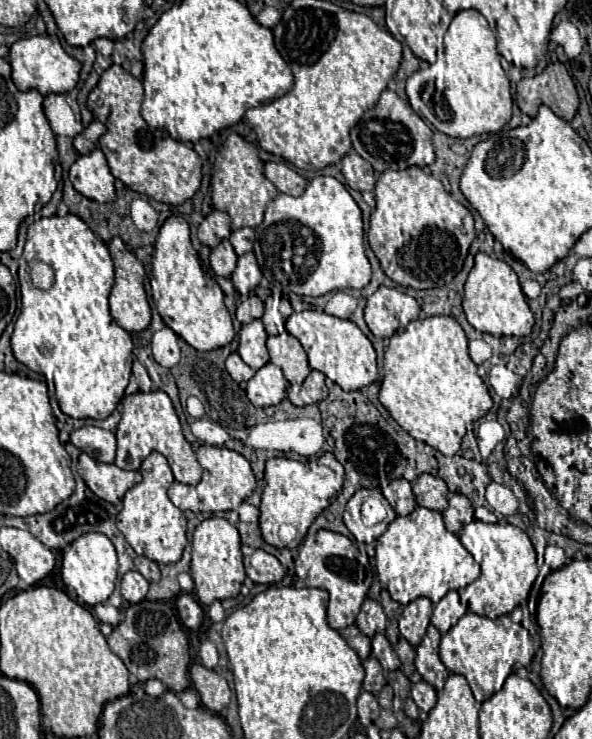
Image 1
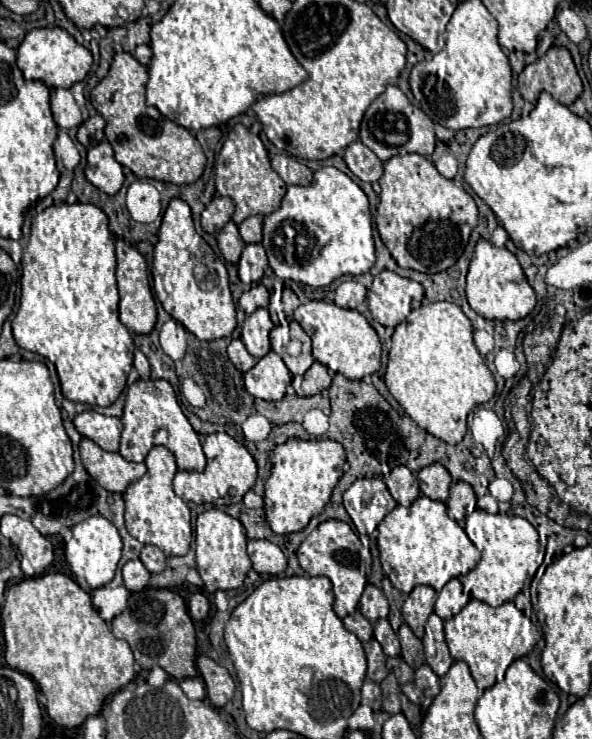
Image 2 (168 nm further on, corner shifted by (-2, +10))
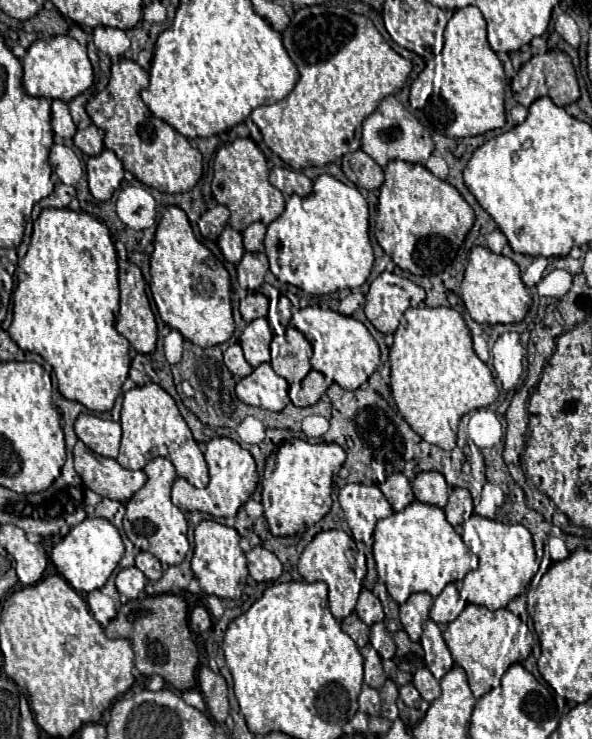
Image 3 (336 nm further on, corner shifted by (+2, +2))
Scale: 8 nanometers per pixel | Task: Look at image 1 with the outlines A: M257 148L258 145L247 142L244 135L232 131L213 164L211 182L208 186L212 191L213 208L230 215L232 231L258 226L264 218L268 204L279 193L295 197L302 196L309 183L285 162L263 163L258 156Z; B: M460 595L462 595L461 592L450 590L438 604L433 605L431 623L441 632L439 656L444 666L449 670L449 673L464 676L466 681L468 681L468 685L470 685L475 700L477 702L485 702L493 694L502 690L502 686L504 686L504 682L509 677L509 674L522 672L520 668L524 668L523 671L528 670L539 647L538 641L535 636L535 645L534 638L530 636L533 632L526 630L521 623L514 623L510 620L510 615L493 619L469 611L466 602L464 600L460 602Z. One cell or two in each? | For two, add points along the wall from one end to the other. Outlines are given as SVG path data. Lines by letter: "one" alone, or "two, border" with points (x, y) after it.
A: two, border (265, 163), (265, 177), (279, 192)
B: two, border (468, 610), (455, 623), (441, 634)

